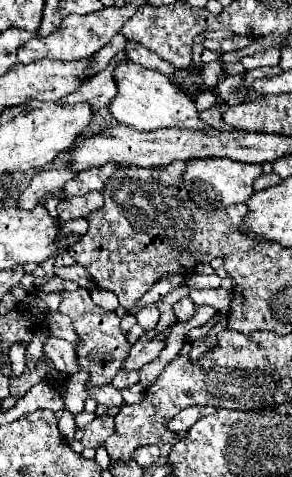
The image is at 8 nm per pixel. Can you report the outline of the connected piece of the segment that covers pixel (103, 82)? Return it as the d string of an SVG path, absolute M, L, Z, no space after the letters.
M119 53L105 71L101 71L99 75L83 81L83 83L79 85L79 89L77 89L75 93L63 97L63 99L59 101L59 105L89 103L93 113L97 113L101 107L107 107L107 105L111 103L111 99L115 97L115 93L117 93L115 81L111 81L111 69L115 69L115 65L121 63L121 61L125 61L125 59L127 59L127 55L125 55L125 53Z

